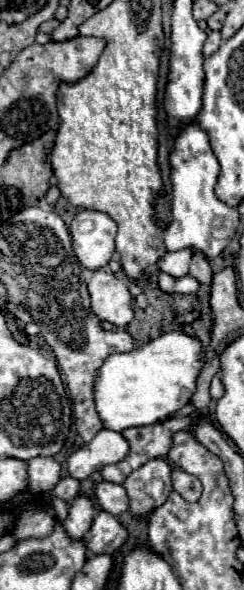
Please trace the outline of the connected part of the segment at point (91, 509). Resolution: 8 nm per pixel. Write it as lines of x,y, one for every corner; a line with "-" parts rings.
77,496
69,506
69,516
63,520
63,526
71,538
83,538
89,532
95,516
95,502
89,496

